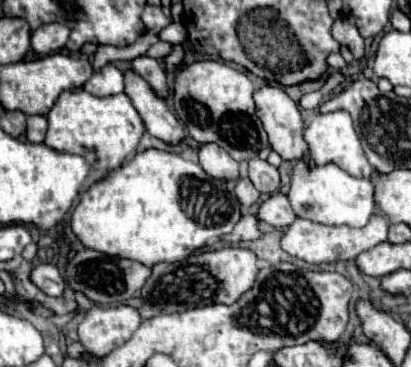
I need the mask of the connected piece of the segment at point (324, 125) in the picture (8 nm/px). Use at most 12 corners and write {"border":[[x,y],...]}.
{"border":[[345,110],[317,114],[305,128],[311,160],[355,178],[373,166]]}

